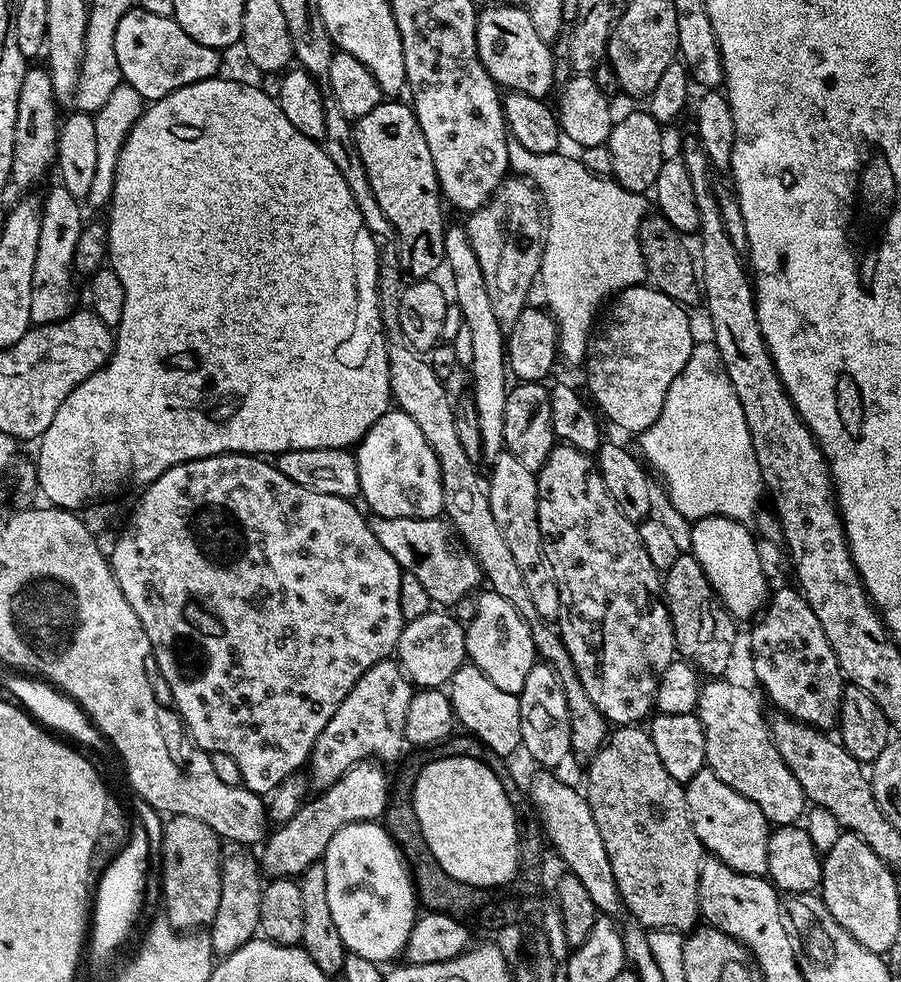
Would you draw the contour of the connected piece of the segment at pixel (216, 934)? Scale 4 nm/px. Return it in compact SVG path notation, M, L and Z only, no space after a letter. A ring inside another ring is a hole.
M236 850L240 852L232 852L223 857L220 861L220 878L221 878L221 897L218 903L217 913L210 925L210 943L213 953L217 957L223 958L228 956L234 950L238 950L243 944L248 943L257 935L260 926L260 894L262 891L262 869L255 855L251 856L251 851Z

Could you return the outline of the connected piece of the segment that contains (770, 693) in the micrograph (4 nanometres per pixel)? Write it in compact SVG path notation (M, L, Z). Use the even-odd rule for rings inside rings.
M782 588L778 591L775 589L753 626L750 634L750 650L753 654L752 670L767 696L781 709L781 713L797 722L821 730L835 729L840 715L840 693L842 691L840 663L836 660L834 650L818 618L814 618L814 610L810 610L803 595L794 588L793 590Z

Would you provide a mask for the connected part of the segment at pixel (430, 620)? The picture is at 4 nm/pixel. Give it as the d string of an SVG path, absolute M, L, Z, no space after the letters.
M429 610L422 614L422 618L407 621L400 631L400 641L396 643L394 656L401 672L417 689L443 689L453 674L466 663L465 625L444 612L447 611Z

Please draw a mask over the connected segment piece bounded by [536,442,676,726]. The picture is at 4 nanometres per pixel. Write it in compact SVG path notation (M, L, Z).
M557 443L544 459L544 464L540 467L536 477L536 485L538 486L538 522L540 523L541 532L548 539L546 555L552 564L554 578L558 586L558 594L560 595L561 613L558 621L558 631L566 650L570 654L570 658L574 662L576 677L582 682L582 690L586 690L590 702L604 715L605 720L616 726L639 725L641 723L640 719L644 715L647 717L653 711L656 687L660 681L660 676L672 665L674 653L676 652L676 639L672 633L672 623L668 617L668 608L664 604L662 595L661 573L654 566L654 562L650 562L650 554L646 554L646 550L642 546L637 525L633 521L627 520L618 510L618 506L614 506L610 494L606 494L606 486L602 482L591 455L579 452L577 448L569 444Z

